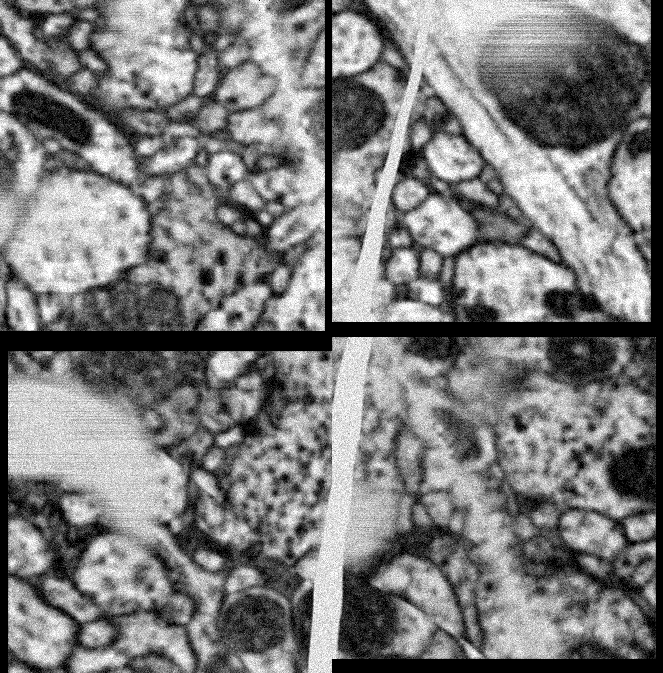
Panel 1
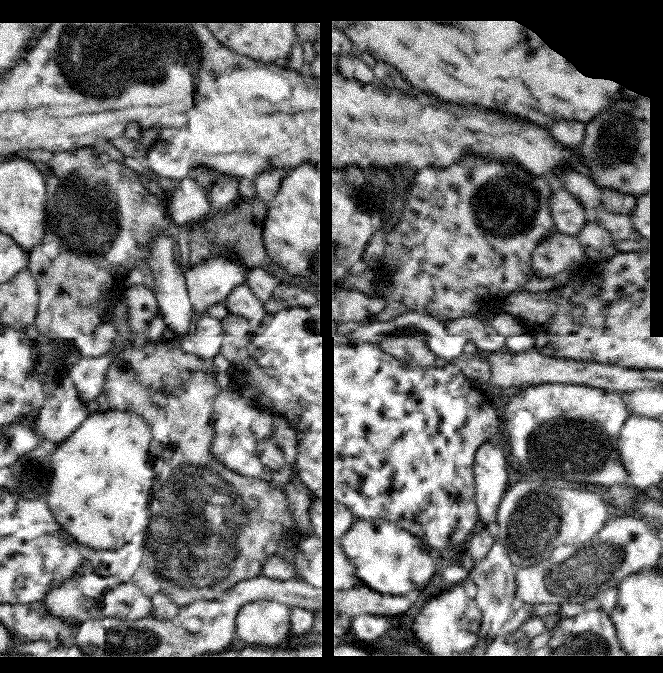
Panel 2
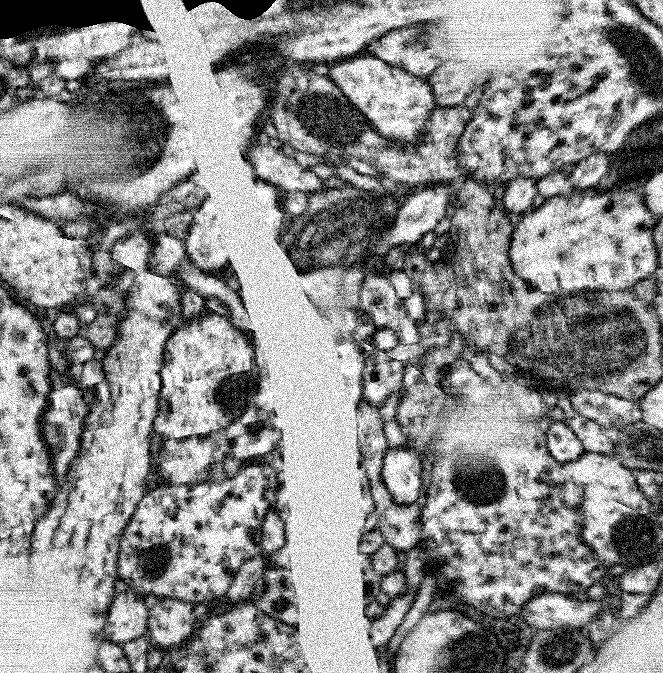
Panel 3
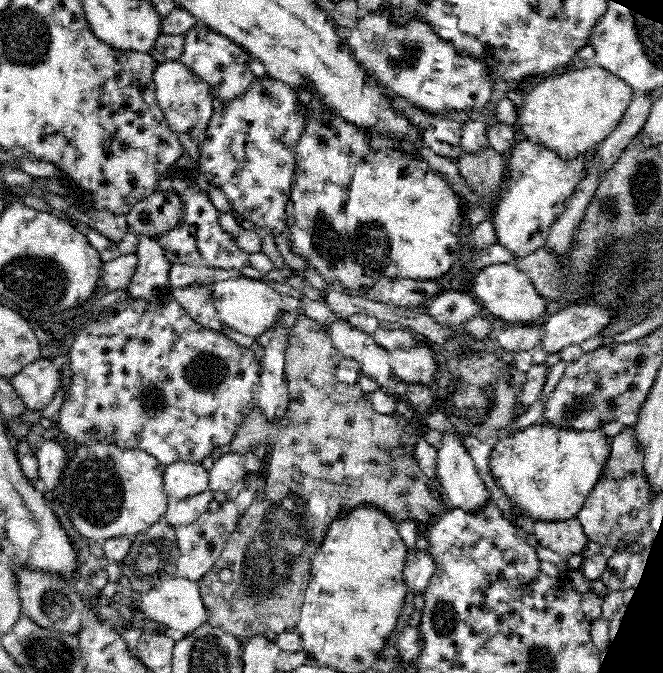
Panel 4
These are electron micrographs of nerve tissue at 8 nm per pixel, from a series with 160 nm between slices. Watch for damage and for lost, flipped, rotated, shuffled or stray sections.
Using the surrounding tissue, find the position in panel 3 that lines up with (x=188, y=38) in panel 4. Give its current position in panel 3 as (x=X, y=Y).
(x=119, y=646)

